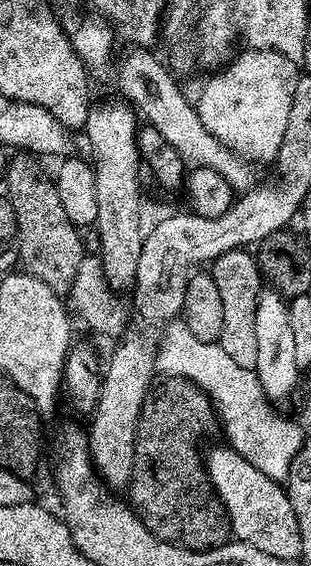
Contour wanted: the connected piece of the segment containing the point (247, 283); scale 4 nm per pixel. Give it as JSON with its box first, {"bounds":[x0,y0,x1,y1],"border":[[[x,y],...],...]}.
{"bounds":[210,249,262,368],"border":[[[248,249],[227,251],[210,264],[210,274],[222,301],[222,333],[219,345],[237,365],[255,368],[258,361],[258,340],[254,338],[254,313],[262,290],[260,267],[255,254]]]}

